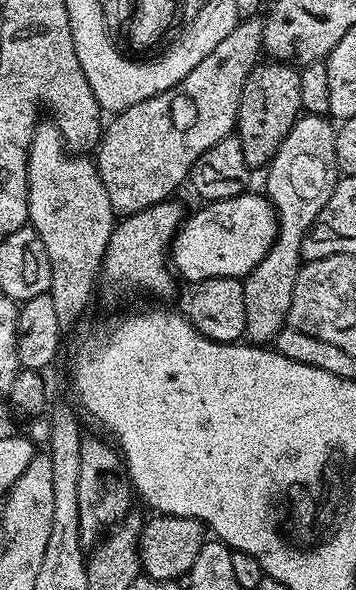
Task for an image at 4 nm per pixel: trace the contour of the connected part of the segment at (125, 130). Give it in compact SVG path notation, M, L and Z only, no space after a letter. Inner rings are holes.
M258 18L239 19L232 34L228 34L228 38L224 38L224 42L220 42L220 46L216 46L216 50L212 50L212 54L208 54L208 58L204 58L204 62L175 88L164 90L144 102L136 102L136 106L128 106L128 110L117 113L111 119L114 121L105 125L102 139L96 145L96 163L100 182L104 182L104 190L108 190L108 202L112 202L115 213L128 217L161 200L171 199L174 191L187 183L200 154L235 131L242 87L264 52L262 26L263 21Z

